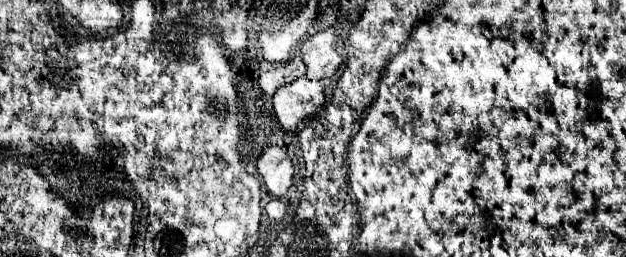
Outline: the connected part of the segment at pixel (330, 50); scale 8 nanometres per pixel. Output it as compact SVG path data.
M326 28L304 40L300 50L304 54L302 58L308 68L308 72L306 72L308 78L318 80L318 78L330 78L332 74L336 74L336 70L342 64L342 56L338 52L338 42L340 42L340 38L334 32L334 28Z

